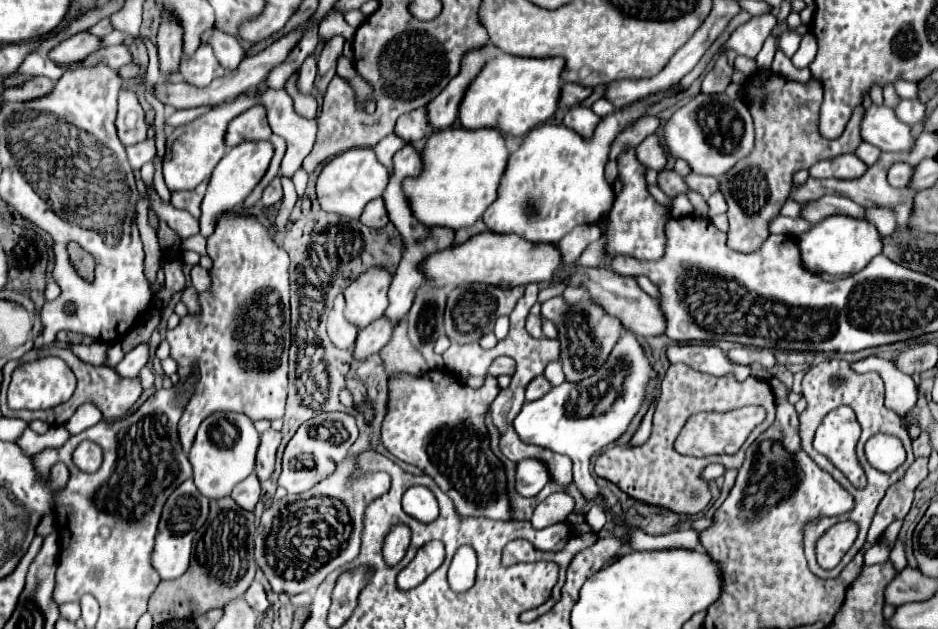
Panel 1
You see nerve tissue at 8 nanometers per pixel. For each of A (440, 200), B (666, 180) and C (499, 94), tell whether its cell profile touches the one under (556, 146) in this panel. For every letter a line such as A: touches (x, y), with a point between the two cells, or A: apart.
A: touches (498, 185)
B: apart
C: touches (533, 128)

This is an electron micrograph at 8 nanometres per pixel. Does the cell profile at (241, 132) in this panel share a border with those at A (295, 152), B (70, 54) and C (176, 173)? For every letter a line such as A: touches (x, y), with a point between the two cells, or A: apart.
A: touches (266, 117)
B: apart
C: touches (230, 121)

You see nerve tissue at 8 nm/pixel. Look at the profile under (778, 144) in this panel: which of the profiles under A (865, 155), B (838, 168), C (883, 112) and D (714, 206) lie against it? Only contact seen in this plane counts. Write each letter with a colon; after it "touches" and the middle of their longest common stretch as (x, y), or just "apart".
A: touches (856, 146)
B: touches (830, 157)
C: touches (859, 125)
D: touches (724, 200)

